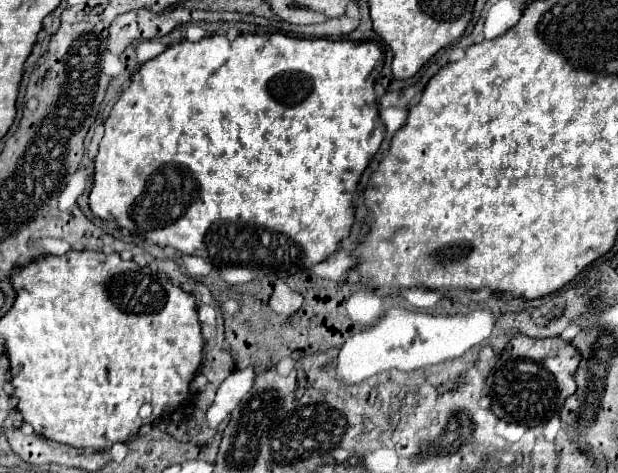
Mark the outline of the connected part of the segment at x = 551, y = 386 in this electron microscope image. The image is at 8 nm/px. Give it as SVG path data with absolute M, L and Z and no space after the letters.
M515 335L499 355L485 383L485 393L491 397L491 411L499 419L527 429L545 425L553 415L557 415L563 401L575 393L575 371L579 361L579 351L559 337L535 339Z

